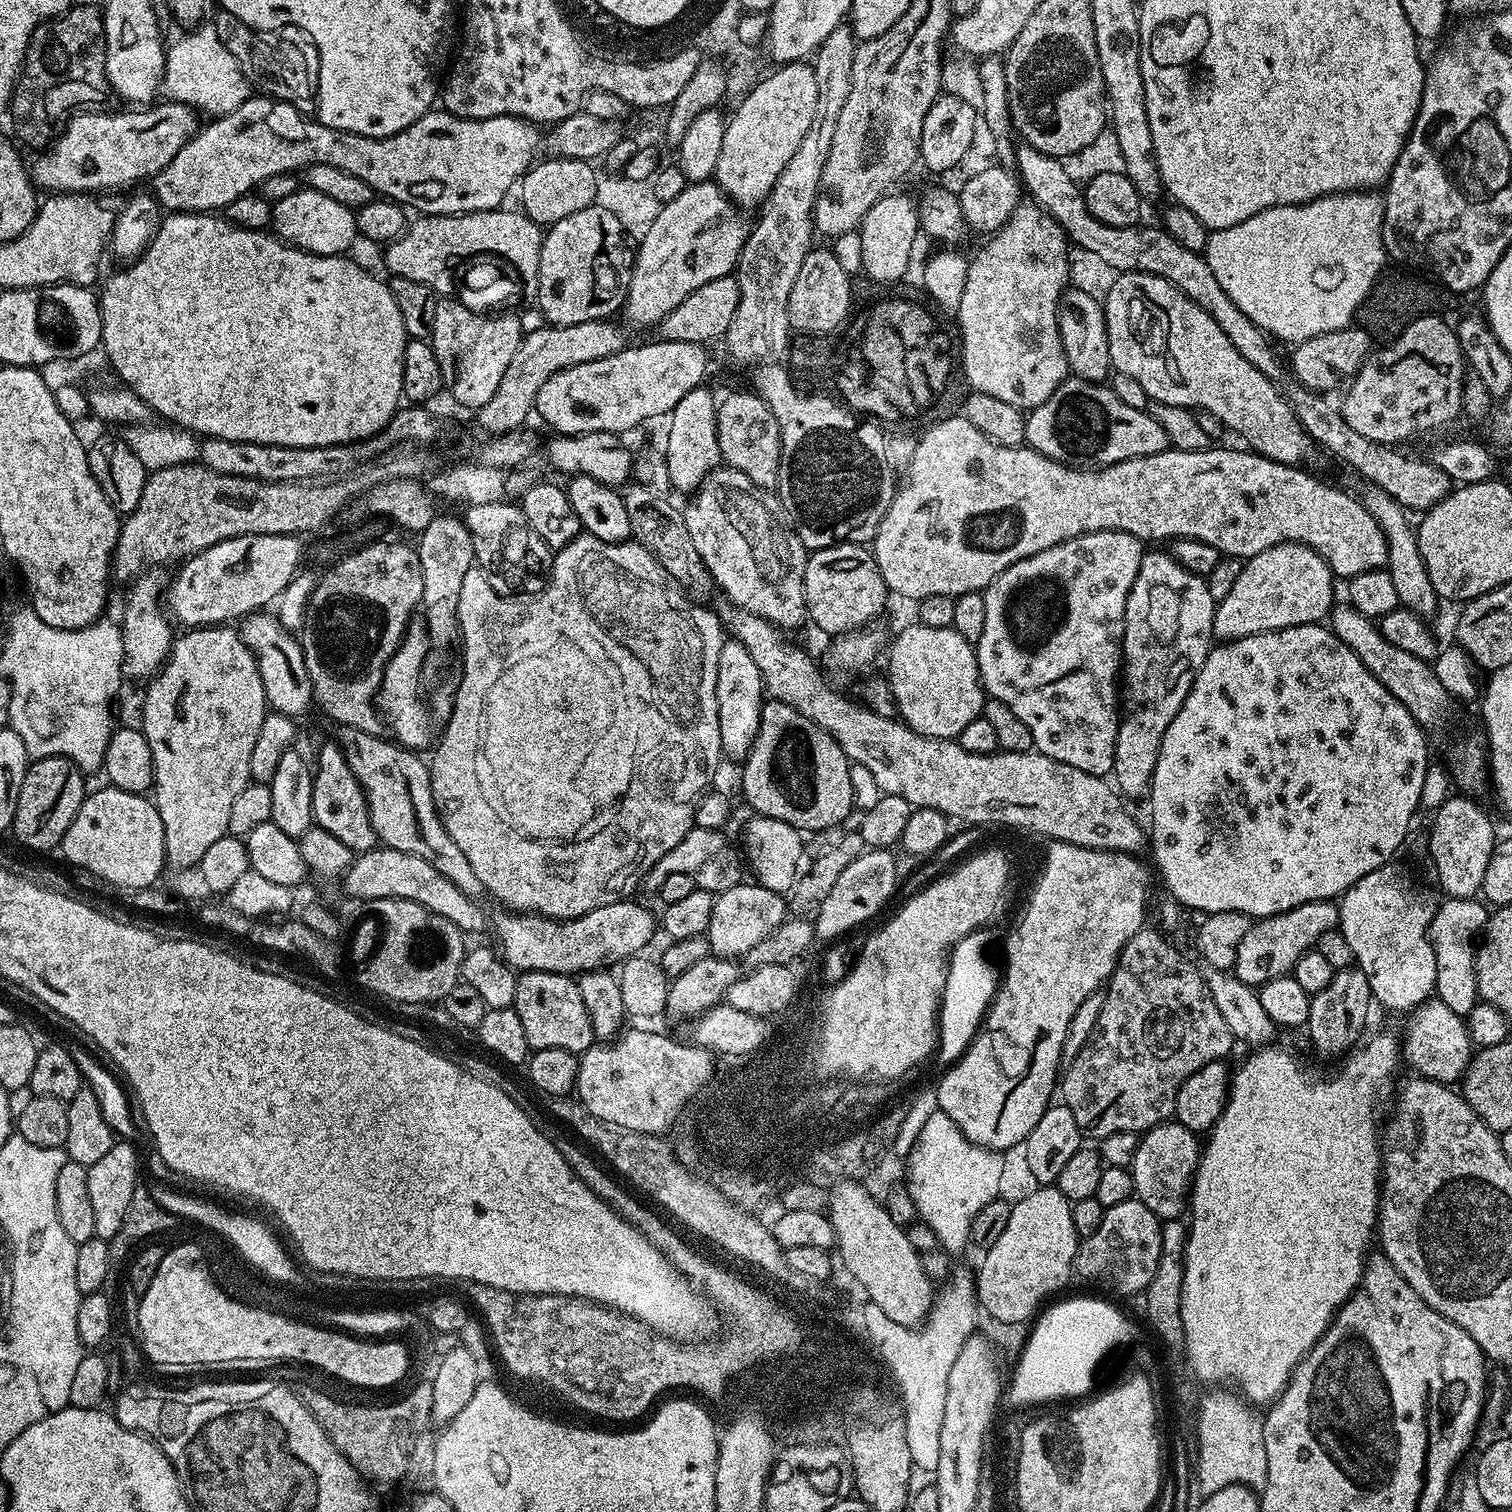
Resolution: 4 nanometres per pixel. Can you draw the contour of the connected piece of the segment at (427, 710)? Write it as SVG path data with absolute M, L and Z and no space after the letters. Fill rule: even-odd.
M420 622L409 624L408 631L404 633L404 641L390 658L380 683L380 691L378 693L379 711L386 721L387 731L389 733L393 732L391 735L394 737L395 743L402 748L421 750L420 748L426 747L428 743L431 745L438 736L436 716L441 716L441 721L444 722L447 722L452 717L452 697L456 694L457 685L455 679L441 679L435 685L437 688L433 690L428 704L424 701L426 681L422 676L422 662L425 661L429 651L430 641L427 627Z

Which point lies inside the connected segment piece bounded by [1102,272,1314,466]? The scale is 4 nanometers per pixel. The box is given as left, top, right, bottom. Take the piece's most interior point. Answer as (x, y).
(1158, 335)

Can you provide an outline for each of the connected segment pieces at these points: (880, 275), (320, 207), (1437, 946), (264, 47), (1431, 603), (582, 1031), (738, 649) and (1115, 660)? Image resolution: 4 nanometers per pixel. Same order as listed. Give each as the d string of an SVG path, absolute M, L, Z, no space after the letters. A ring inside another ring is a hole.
M885 194L881 200L864 215L859 226L860 245L862 246L863 275L877 280L877 285L892 284L908 272L908 263L912 260L912 247L916 244L916 232L921 231L920 214L915 199L908 196Z
M307 186L272 205L270 228L285 244L303 252L313 252L315 256L343 256L349 251L347 248L358 240L355 211Z
M1448 898L1445 901L1445 904L1443 901L1437 907L1428 927L1428 940L1434 950L1434 966L1436 967L1434 996L1435 999L1446 1002L1446 1006L1450 1006L1450 1010L1454 1010L1454 1014L1466 1018L1470 1014L1470 1010L1474 1010L1480 995L1476 981L1476 945L1490 912L1476 898L1466 900Z
M223 10L217 13L214 23L218 38L222 38L222 46L226 46L226 50L234 54L238 66L242 66L242 74L249 85L274 100L284 100L294 105L300 112L315 113L314 76L313 73L312 76L308 73L308 60L304 57L303 50L296 44L271 44L267 35L246 26L242 18L234 18L234 14Z
M1373 486L1365 489L1362 503L1366 510L1370 510L1374 522L1378 522L1378 526L1384 532L1388 551L1386 570L1394 582L1394 591L1397 592L1401 605L1414 614L1431 618L1436 612L1438 597L1430 582L1430 574L1426 574L1426 562L1422 562L1422 554L1418 550L1416 541L1416 528L1413 521L1412 524L1408 521L1409 513L1386 490Z
M521 972L516 977L516 1003L518 1018L526 1030L529 1049L561 1048L583 1054L594 1043L590 1014L586 1014L586 1002L578 994L576 980L571 976L549 972Z
M725 639L720 648L716 675L716 701L720 751L727 759L729 756L736 762L742 762L748 757L750 746L754 746L754 738L758 734L760 715L766 703L766 689L750 650L746 650L746 646L742 646L740 640Z
M1087 532L1078 538L1070 538L1058 546L1050 546L1050 550L1042 550L1030 558L1022 558L1014 562L990 587L984 589L986 602L986 626L982 630L982 638L976 643L976 661L980 667L980 682L991 699L1006 702L1032 735L1035 751L1043 756L1054 758L1066 766L1074 766L1074 770L1082 770L1086 774L1107 777L1116 766L1116 739L1120 725L1121 709L1118 707L1118 677L1122 672L1122 645L1124 642L1124 615L1130 590L1134 586L1134 578L1140 569L1140 563L1146 551L1145 541L1128 532Z

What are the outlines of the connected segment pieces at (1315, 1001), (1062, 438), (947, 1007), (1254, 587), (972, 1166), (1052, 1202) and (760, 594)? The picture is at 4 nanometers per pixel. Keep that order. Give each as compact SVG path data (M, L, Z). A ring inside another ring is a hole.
M1359 966L1350 968L1337 968L1332 973L1330 982L1318 993L1311 995L1310 1014L1307 1015L1305 1024L1306 1033L1312 1039L1312 1048L1320 1056L1343 1057L1349 1050L1355 1049L1364 1027L1368 1024L1368 1003L1373 1003L1372 982L1367 971L1364 972Z
M1066 378L1037 408L1026 416L1026 444L1046 458L1069 466L1103 466L1126 462L1130 458L1142 458L1158 454L1169 447L1166 430L1154 422L1154 418L1143 408L1126 406L1118 399L1107 383L1088 383L1084 380Z
M992 926L976 929L960 939L949 955L949 965L943 998L940 1001L940 1018L937 1031L937 1050L934 1054L944 1067L951 1067L964 1055L975 1039L983 1018L995 999L998 987L998 970L992 966L986 948L992 945L998 934Z
M1289 543L1270 546L1270 550L1262 550L1262 554L1254 554L1243 561L1243 568L1230 594L1216 605L1213 637L1227 642L1259 632L1321 623L1334 607L1332 583L1334 577L1327 562L1313 548Z
M945 1112L930 1115L906 1157L906 1185L915 1215L937 1236L945 1252L963 1253L970 1244L974 1214L1001 1195L1004 1160L994 1148L983 1148L966 1138Z
M1054 1186L1033 1189L1012 1204L1006 1230L1002 1230L994 1246L987 1248L984 1260L978 1264L980 1273L974 1276L981 1309L1002 1323L1031 1321L1039 1304L1074 1276L1078 1237L1071 1218L1072 1205Z
M721 466L702 481L689 500L692 501L682 508L686 530L690 530L694 550L698 550L702 562L708 567L713 585L719 591L721 588L728 595L725 597L736 607L769 620L781 630L796 628L800 623L805 623L808 607L804 597L804 575L810 552L784 515L779 495L751 484L742 470Z

